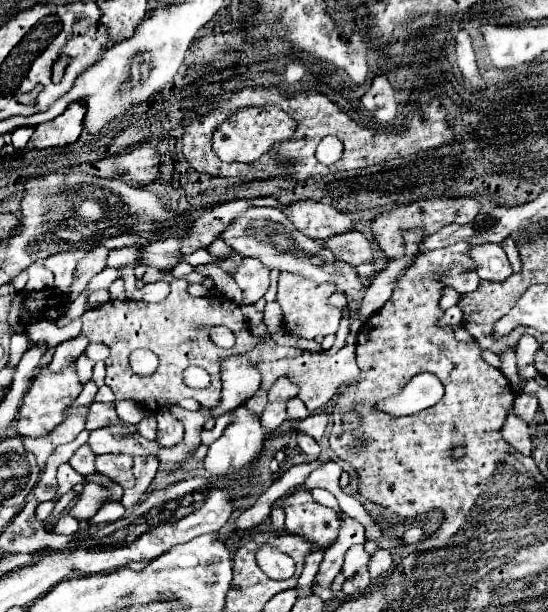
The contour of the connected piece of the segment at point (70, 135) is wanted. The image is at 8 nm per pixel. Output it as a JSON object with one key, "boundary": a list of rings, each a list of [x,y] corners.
{"boundary":[[[72,102],[64,114],[56,116],[50,122],[38,124],[32,138],[28,140],[28,150],[32,148],[50,148],[50,146],[64,146],[78,140],[82,132],[82,120],[86,114],[84,102]]]}

